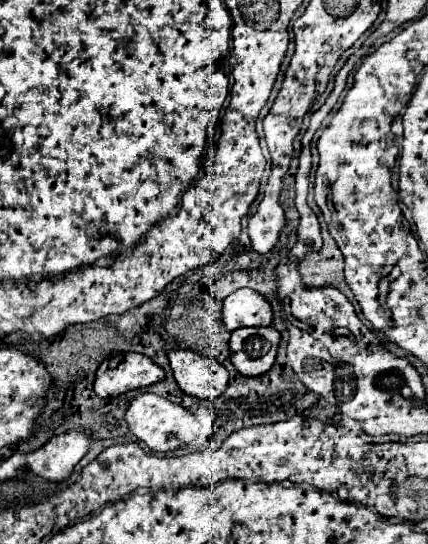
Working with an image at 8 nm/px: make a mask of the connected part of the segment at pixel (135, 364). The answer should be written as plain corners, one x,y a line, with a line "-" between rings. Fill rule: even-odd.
116,353
106,359
96,373
94,391
98,397
118,397
130,389
154,385
164,379
164,371
146,355

